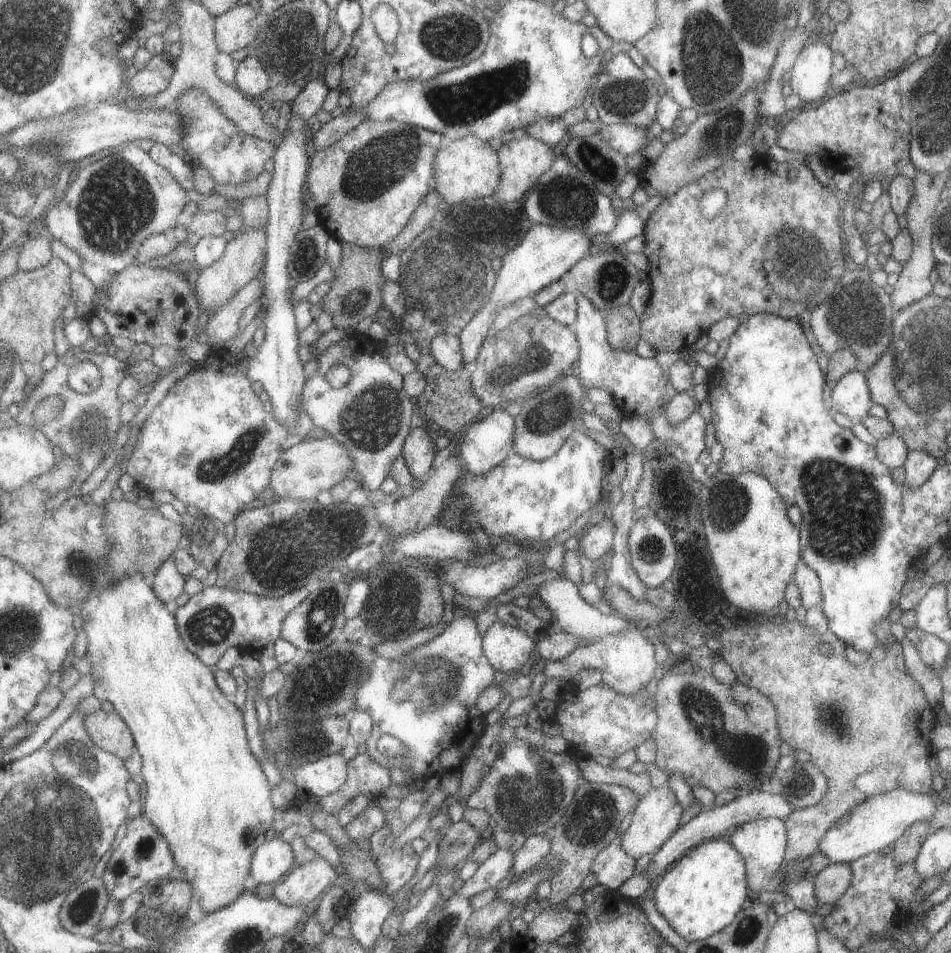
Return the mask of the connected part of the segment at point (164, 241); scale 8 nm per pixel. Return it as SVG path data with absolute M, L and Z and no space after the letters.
M183 222L179 224L179 228L175 226L173 230L165 230L163 234L155 234L151 238L147 238L143 242L143 246L139 248L139 256L137 256L137 264L143 266L147 264L149 260L157 260L157 258L165 258L167 254L171 254L177 244L183 244L189 236L189 232L183 228Z

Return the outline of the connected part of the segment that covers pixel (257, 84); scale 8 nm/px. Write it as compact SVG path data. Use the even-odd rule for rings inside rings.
M247 58L239 66L235 86L251 100L259 100L271 90L271 80L273 78L269 76L269 72L265 70L259 58Z

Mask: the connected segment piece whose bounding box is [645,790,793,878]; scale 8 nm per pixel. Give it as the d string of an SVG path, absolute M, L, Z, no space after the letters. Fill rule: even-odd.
M755 790L755 792L749 792L747 796L737 796L733 802L729 802L729 804L725 804L725 806L713 806L711 810L707 810L707 812L701 812L699 816L695 816L691 822L687 822L685 826L681 826L679 828L679 832L655 854L655 858L653 858L653 862L645 868L645 870L649 870L649 876L651 878L659 878L659 876L665 876L667 874L667 870L675 864L675 862L679 862L683 856L687 856L693 848L697 848L697 846L701 846L703 842L709 842L709 840L717 840L721 834L725 834L727 830L731 830L731 828L737 828L737 826L741 826L741 824L745 824L745 822L749 822L749 820L757 820L757 818L779 818L779 820L783 820L787 814L791 814L793 812L793 808L787 804L787 800L783 798L783 796L779 796L777 794L777 790L775 792L769 792L769 790Z

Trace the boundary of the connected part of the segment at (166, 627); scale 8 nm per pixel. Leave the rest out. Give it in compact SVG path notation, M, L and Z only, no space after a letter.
M129 574L101 592L91 590L91 598L87 598L75 614L89 636L85 658L91 666L87 676L95 678L93 696L99 702L109 700L135 734L137 752L143 760L141 778L147 790L143 816L167 836L175 850L177 866L185 872L183 880L191 882L195 892L201 894L199 906L195 906L197 912L207 916L231 906L231 902L245 892L245 878L251 874L255 854L267 842L265 832L271 828L277 808L271 798L273 788L249 750L243 712L219 688L215 668L205 666L205 662L189 650L179 632L175 608L155 594L155 588L143 574Z

